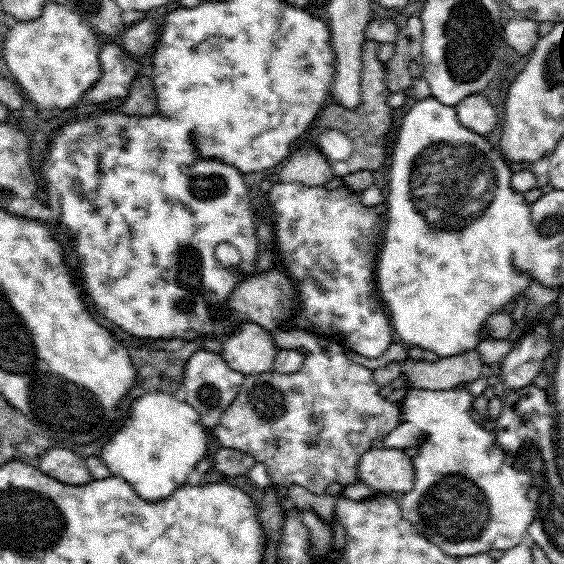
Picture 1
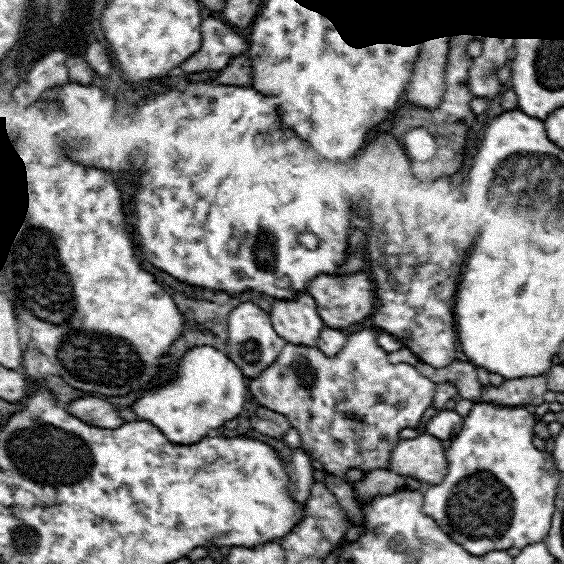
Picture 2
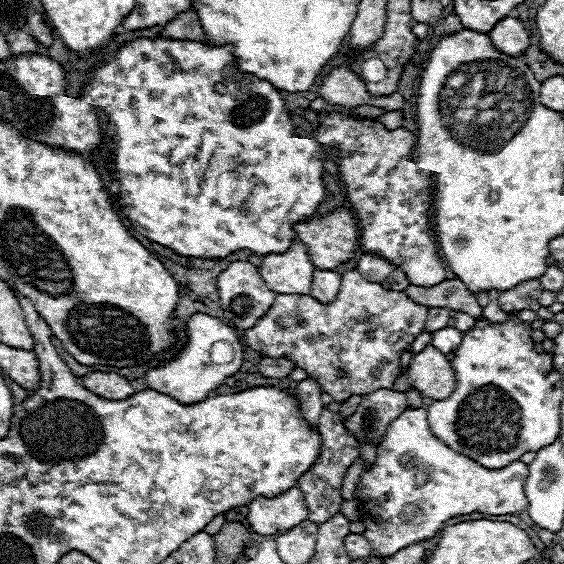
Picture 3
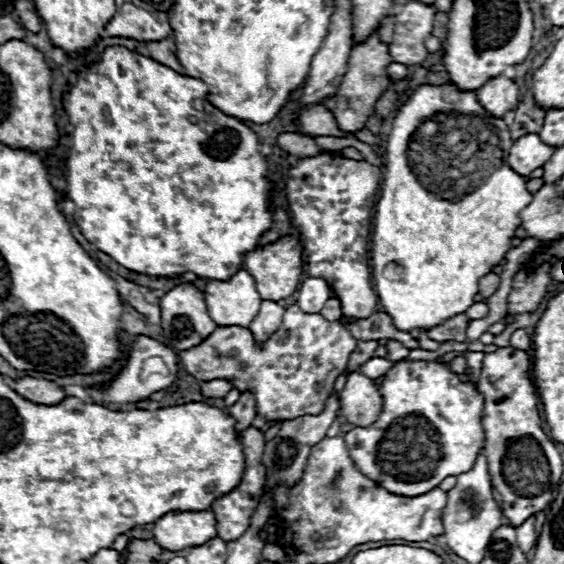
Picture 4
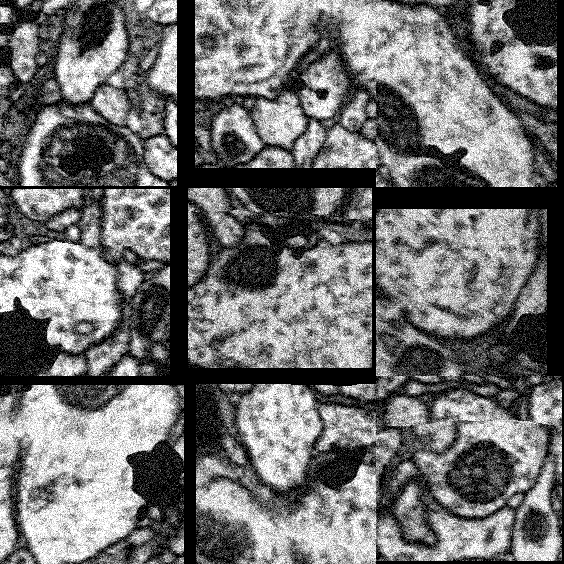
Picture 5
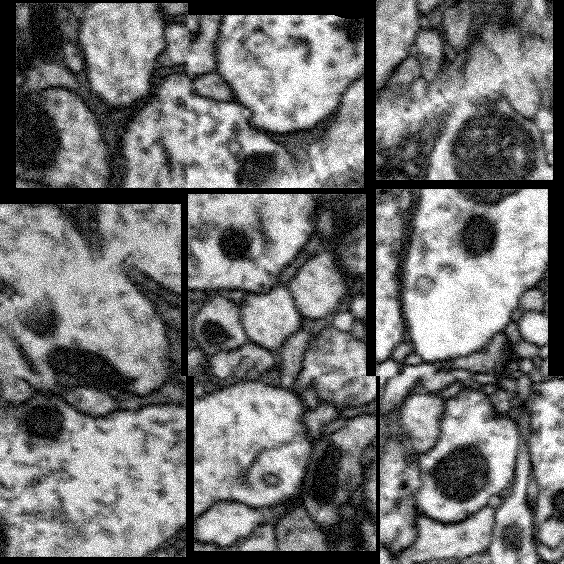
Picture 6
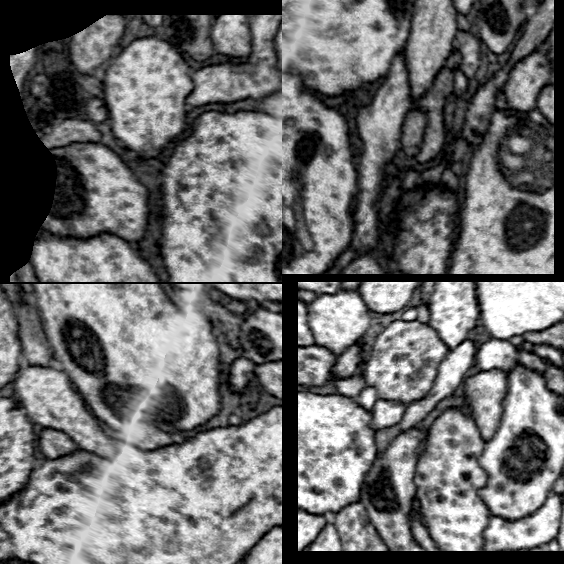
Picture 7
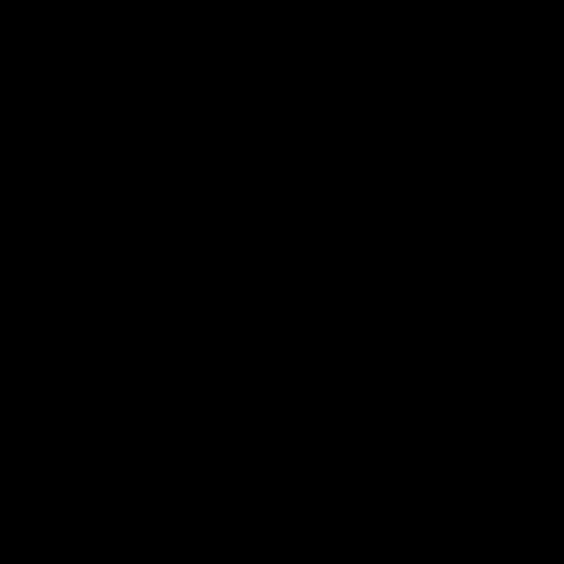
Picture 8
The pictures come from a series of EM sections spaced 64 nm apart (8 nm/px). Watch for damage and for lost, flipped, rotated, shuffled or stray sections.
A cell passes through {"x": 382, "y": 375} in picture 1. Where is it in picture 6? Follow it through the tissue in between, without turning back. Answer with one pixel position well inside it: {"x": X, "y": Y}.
{"x": 397, "y": 389}

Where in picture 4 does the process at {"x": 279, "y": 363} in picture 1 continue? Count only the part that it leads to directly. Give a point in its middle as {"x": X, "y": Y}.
{"x": 269, "y": 321}

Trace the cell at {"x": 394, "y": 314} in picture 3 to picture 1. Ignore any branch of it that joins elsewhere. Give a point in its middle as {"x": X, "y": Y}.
{"x": 311, "y": 429}

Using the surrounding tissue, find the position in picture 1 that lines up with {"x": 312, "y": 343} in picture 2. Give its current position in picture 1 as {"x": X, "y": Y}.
{"x": 273, "y": 374}

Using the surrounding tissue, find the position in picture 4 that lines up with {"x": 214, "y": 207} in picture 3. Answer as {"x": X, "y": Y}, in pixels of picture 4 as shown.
{"x": 156, "y": 221}

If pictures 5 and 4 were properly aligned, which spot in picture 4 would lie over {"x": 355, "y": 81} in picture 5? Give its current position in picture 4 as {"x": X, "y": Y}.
{"x": 315, "y": 265}

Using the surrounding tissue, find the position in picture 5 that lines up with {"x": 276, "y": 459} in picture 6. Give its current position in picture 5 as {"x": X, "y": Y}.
{"x": 96, "y": 308}

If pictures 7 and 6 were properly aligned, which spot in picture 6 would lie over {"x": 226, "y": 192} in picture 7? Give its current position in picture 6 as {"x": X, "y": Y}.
{"x": 185, "y": 159}

